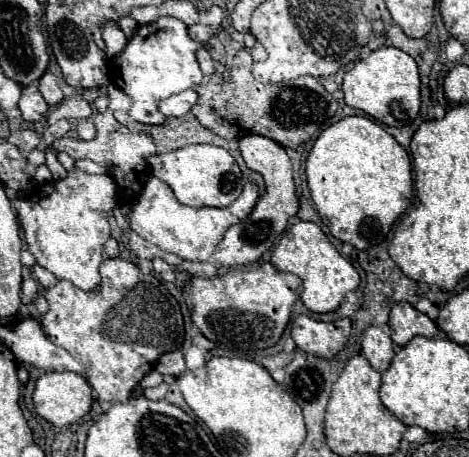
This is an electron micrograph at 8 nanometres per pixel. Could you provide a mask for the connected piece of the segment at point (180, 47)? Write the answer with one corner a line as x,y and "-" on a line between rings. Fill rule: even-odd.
159,18
153,26
141,26
137,34
127,42
125,50
117,56
119,72
125,82
123,92
133,98
129,116
143,124
163,124
165,116
157,110
157,102
197,86
203,80
201,68
195,60
195,50
201,42
195,42
187,36
187,26
175,18
-
149,28
155,32
149,34

